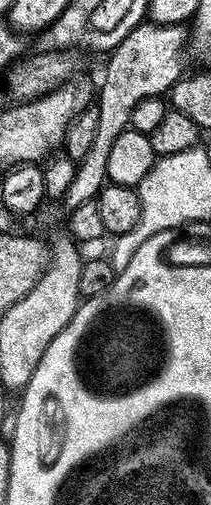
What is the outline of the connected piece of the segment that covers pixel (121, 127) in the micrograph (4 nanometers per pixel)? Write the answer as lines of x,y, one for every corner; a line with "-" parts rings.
143,21
140,25
136,25
136,29
132,29
132,33
128,33
128,37
124,37
124,41
120,41
120,45
116,45
113,51
109,52
107,59
110,60
106,63
102,87
100,83
100,88
96,93
96,106
100,117
100,122
96,125
96,138
92,140
92,149
88,149
88,157
81,159
75,166
74,180
64,198
70,207
95,198
102,190
107,182
108,153
111,151
116,137
120,137
120,133
124,133
130,127
132,109
136,109
136,105
140,105
140,101
144,101
144,97
165,96
174,86
174,82
182,78
184,74
182,62
186,59
186,43
188,47
188,31
185,26
179,24
160,25
159,23

